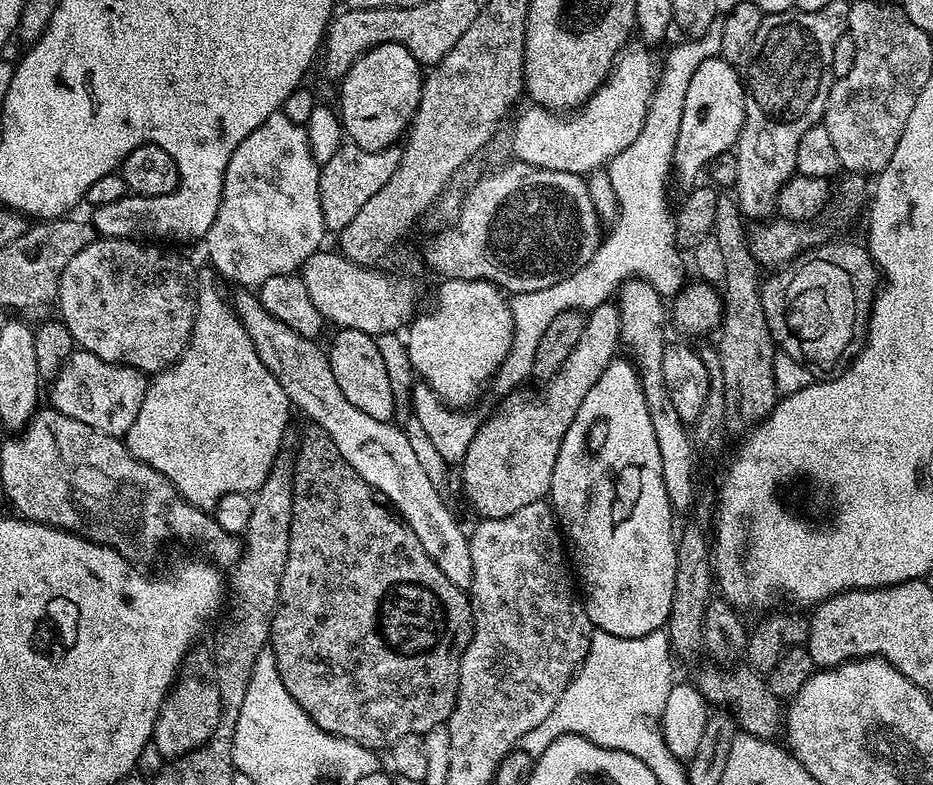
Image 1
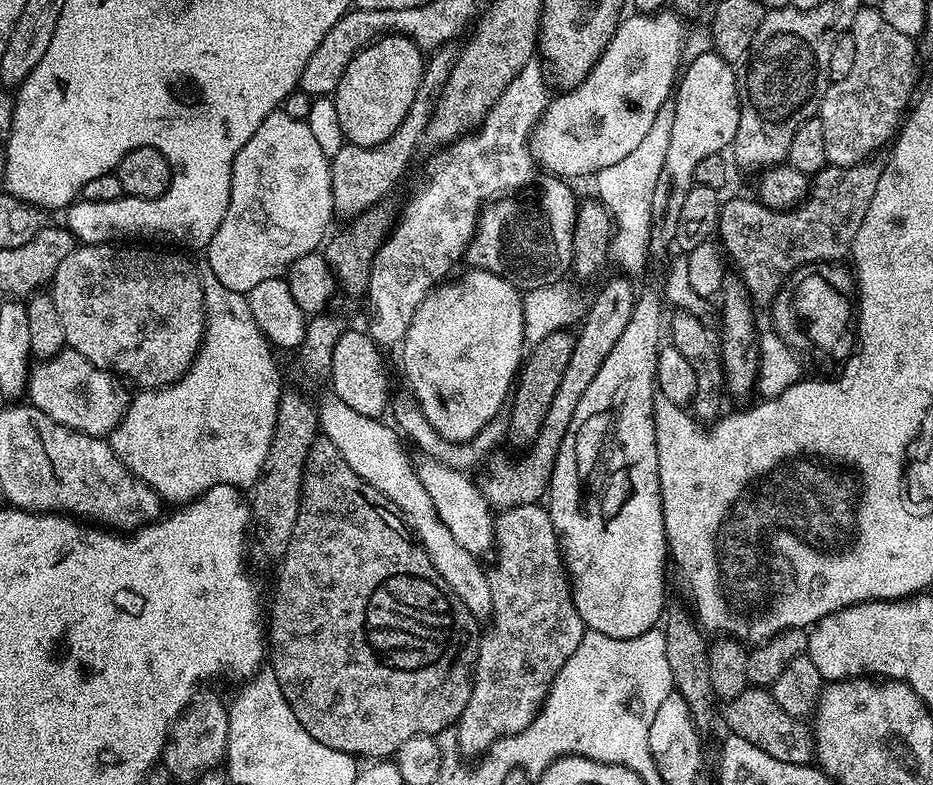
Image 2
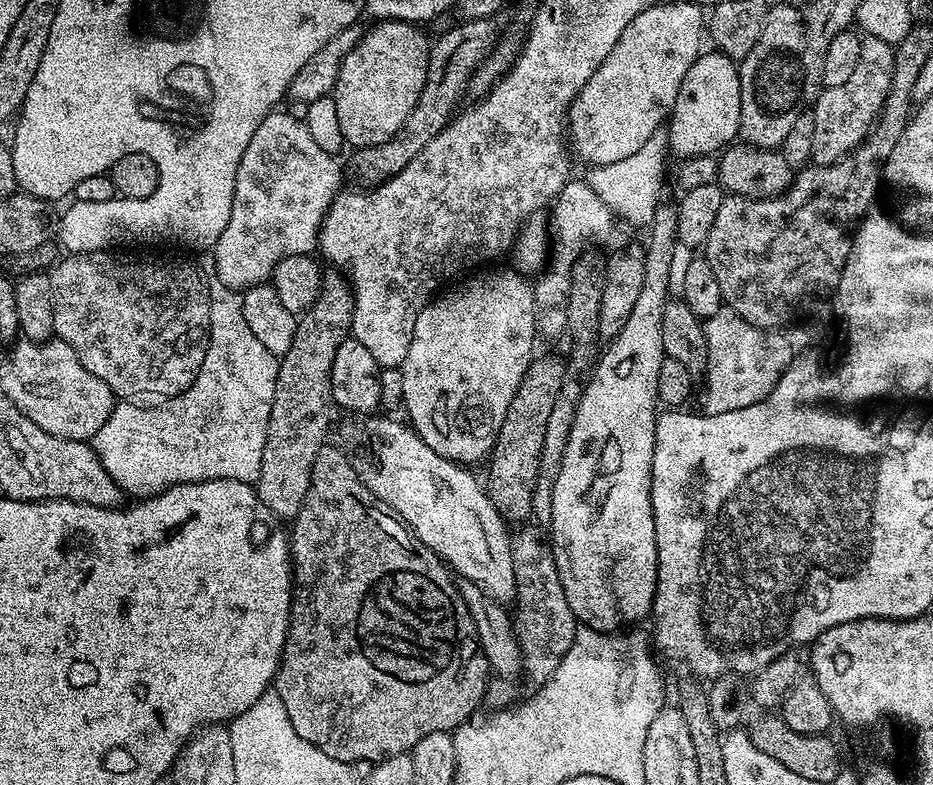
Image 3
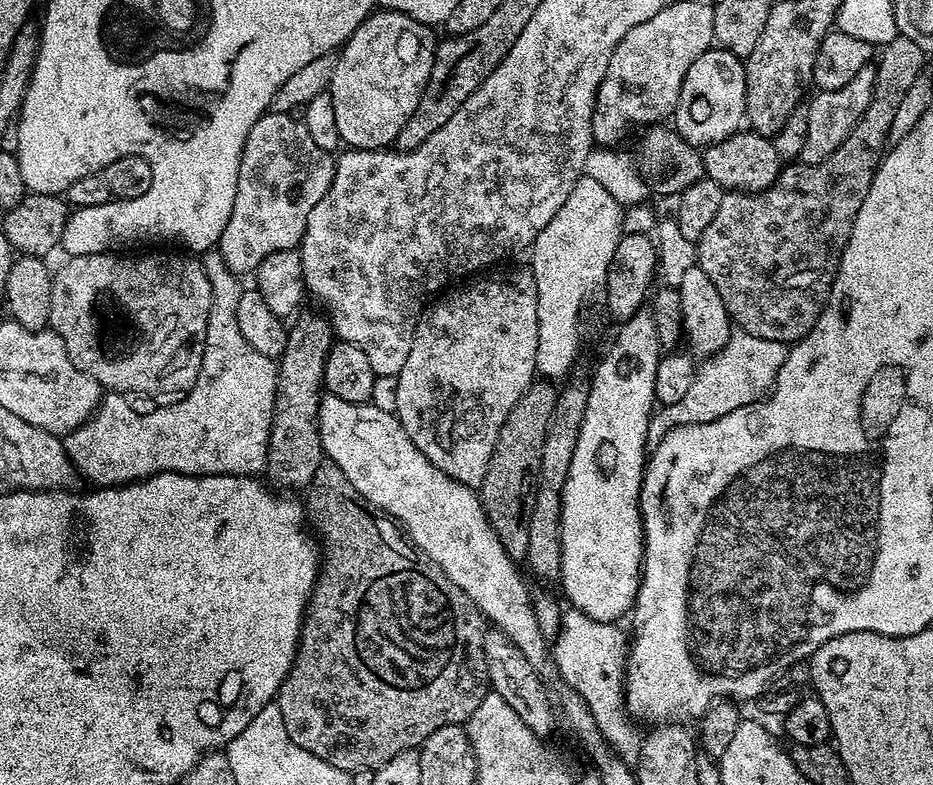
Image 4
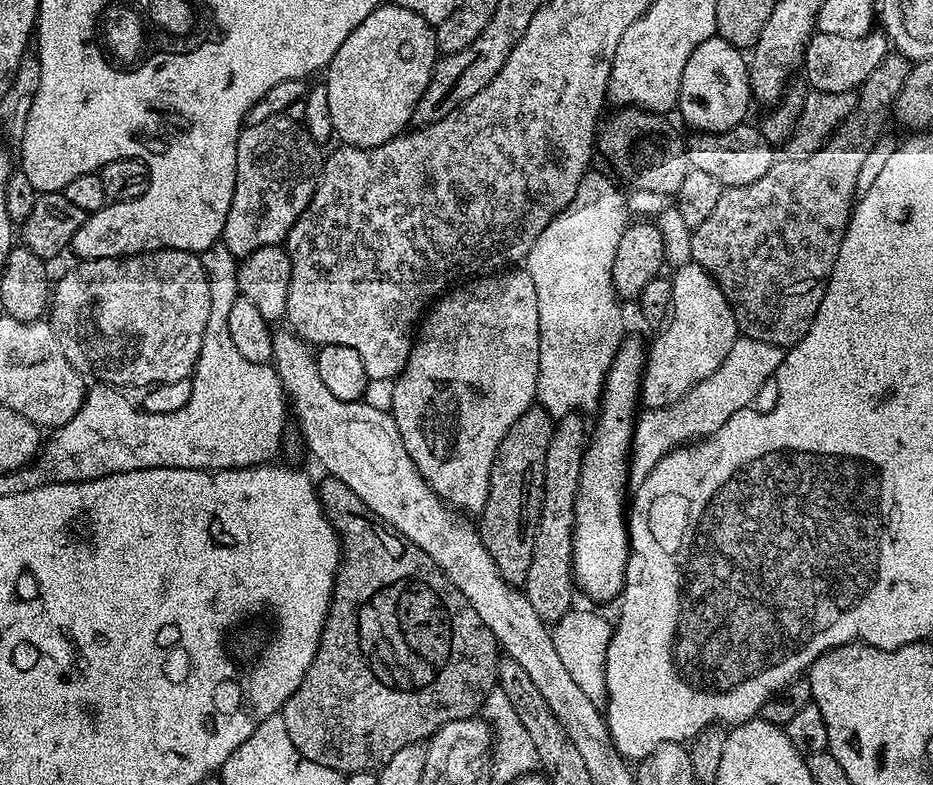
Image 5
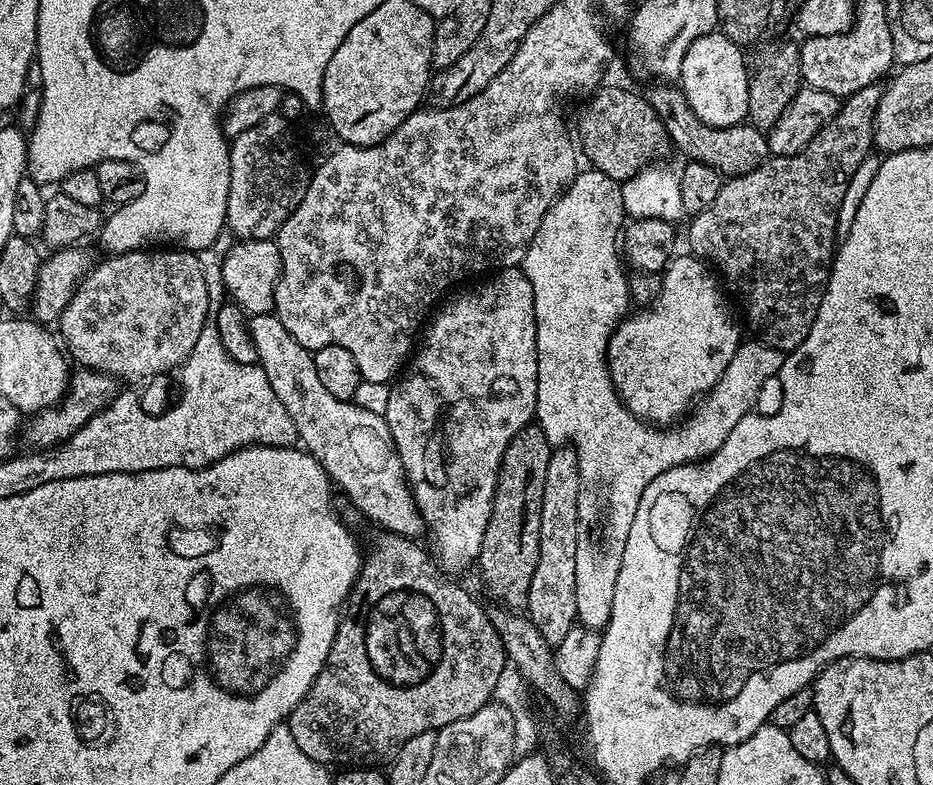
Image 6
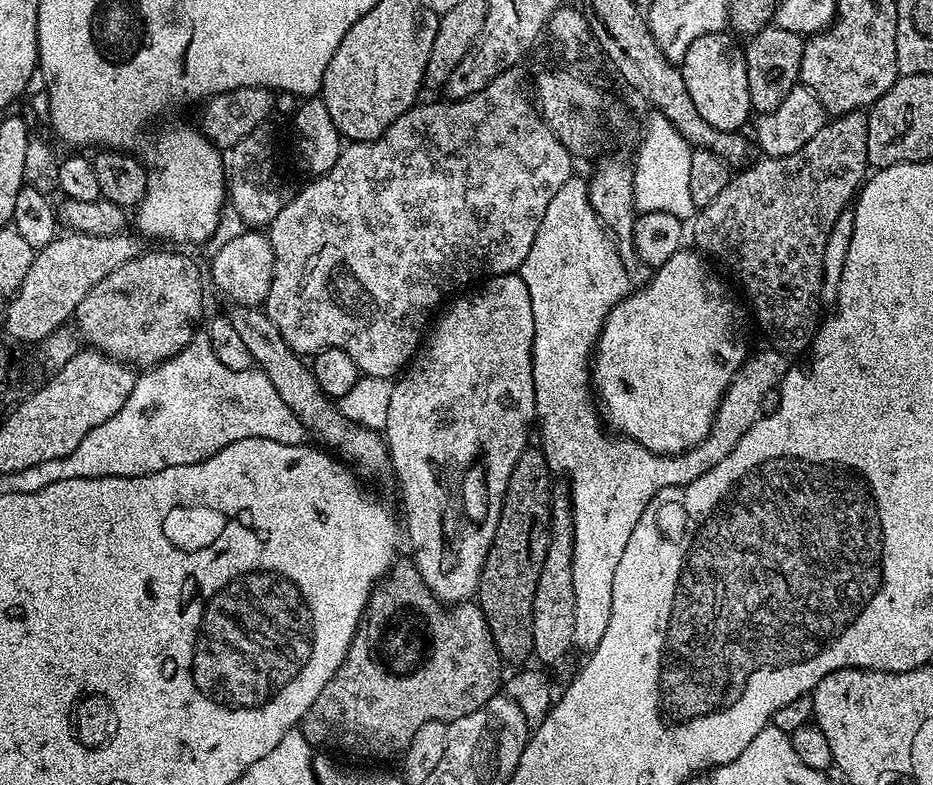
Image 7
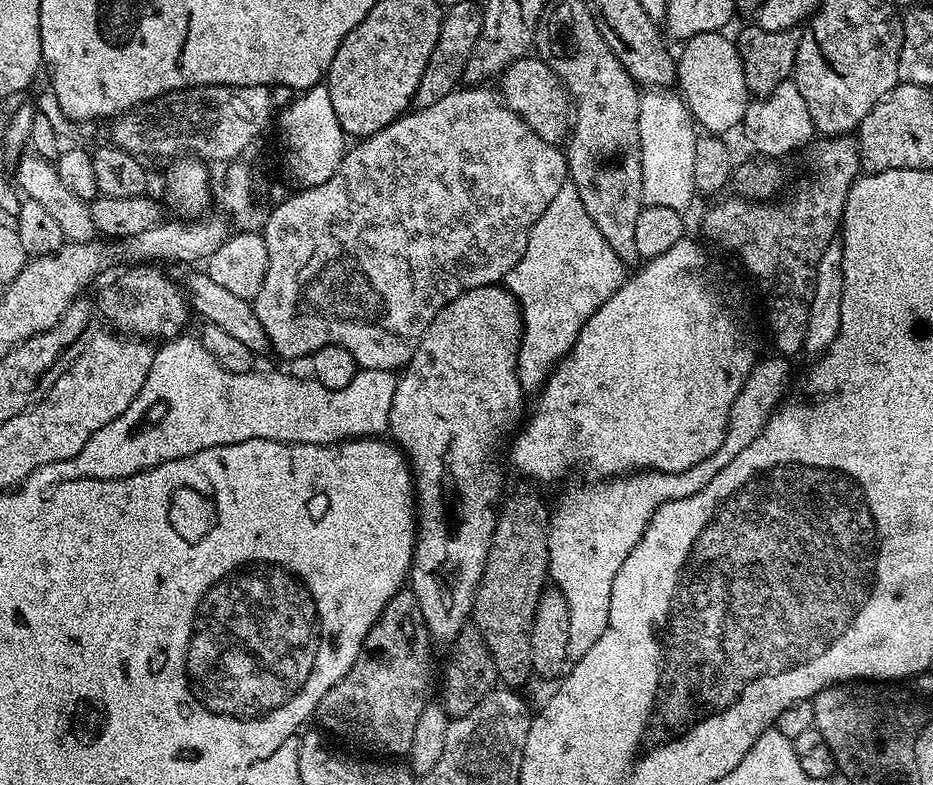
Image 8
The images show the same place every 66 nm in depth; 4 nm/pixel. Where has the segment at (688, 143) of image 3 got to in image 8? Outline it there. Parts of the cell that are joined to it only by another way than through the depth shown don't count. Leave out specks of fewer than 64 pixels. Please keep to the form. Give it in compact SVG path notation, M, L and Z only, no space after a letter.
M719 31L692 36L683 41L684 49L678 52L676 61L679 95L688 105L693 121L708 134L728 134L731 128L739 129L750 103L740 50L731 35L724 35L728 34Z

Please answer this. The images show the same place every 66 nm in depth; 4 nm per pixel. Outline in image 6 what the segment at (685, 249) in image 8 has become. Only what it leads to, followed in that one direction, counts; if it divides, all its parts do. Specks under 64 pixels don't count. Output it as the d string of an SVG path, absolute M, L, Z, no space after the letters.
M691 254L678 256L679 255L677 255L675 259L669 263L668 267L664 269L662 273L664 278L662 282L662 294L658 294L658 298L652 303L651 308L633 311L631 315L621 320L620 325L616 327L616 331L612 333L612 337L608 343L608 373L612 375L612 387L615 388L616 395L619 396L621 404L623 404L632 415L639 417L641 420L653 426L668 426L673 422L679 421L701 397L716 385L718 378L722 378L722 370L726 370L726 366L730 366L730 358L734 358L734 354L742 342L740 328L736 325L735 318L732 317L732 308L728 305L728 300L724 297L723 290L720 289L721 281L713 275L709 265L705 263L705 261Z

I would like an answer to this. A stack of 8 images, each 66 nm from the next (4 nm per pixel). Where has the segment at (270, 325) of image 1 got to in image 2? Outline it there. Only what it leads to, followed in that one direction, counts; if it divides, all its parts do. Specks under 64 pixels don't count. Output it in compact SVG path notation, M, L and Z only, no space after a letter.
M327 394L318 400L320 413L320 432L323 439L334 442L338 446L338 454L346 458L350 470L358 474L374 490L384 496L391 507L397 509L415 539L426 550L430 562L434 562L434 570L446 578L446 586L454 590L454 594L470 610L477 622L484 622L492 615L492 595L488 582L488 572L480 569L481 561L471 556L458 542L454 542L454 534L446 530L446 526L438 518L434 510L434 502L430 502L430 494L420 485L419 475L408 465L408 456L404 453L405 441L398 435L397 429L391 423L383 424L383 419L358 414L342 398Z

